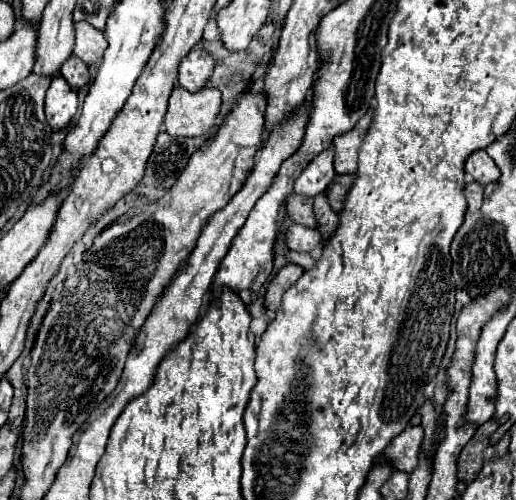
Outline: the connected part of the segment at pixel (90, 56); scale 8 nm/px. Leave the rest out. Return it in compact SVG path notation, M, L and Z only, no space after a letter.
M85 21L75 23L75 49L73 49L73 55L77 55L87 65L93 65L93 63L103 61L105 47L107 47L107 43L105 43L103 31L95 29L93 25L89 25Z

